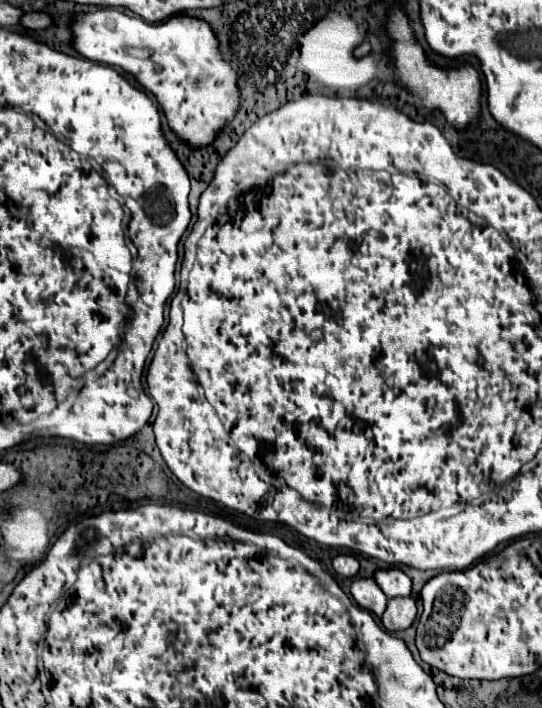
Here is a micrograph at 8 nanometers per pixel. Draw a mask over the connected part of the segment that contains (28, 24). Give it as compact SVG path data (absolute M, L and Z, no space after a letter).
M32 11L32 13L26 13L20 23L26 29L48 29L54 23L54 17L44 11Z

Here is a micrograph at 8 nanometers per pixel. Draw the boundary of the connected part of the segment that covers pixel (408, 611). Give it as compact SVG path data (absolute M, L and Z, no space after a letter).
M412 595L410 597L388 599L388 607L382 615L382 625L388 631L408 629L414 623L416 613L418 613L418 607L416 607L416 599Z

